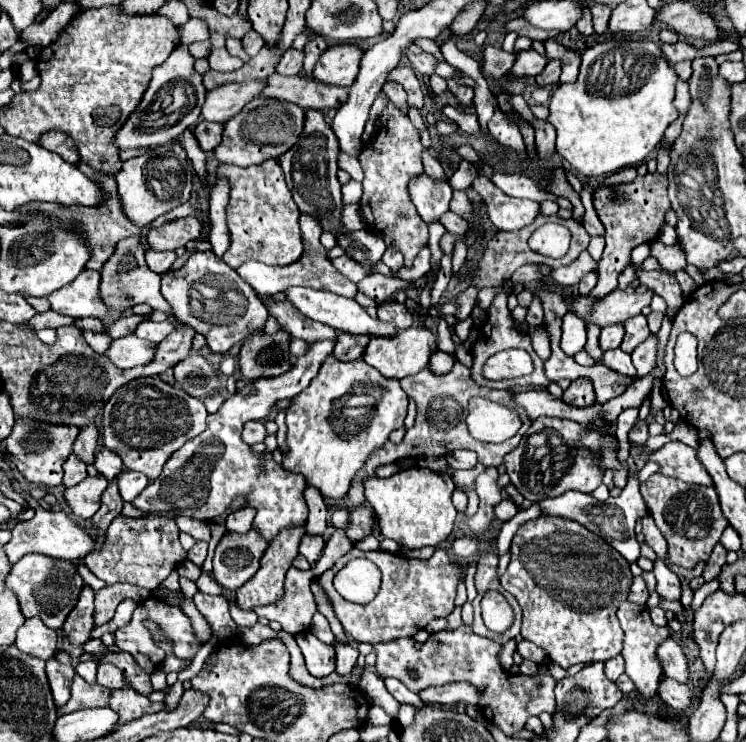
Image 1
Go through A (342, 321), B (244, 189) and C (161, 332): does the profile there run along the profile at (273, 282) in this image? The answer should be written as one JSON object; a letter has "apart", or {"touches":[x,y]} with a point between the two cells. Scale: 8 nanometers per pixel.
{"A":{"touches":[320,289]},"B":{"touches":[281,265]},"C":"apart"}

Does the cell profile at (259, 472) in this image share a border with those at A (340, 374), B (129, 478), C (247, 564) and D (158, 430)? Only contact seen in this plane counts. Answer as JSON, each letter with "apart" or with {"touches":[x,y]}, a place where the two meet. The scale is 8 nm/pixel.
{"A":{"touches":[312,378]},"B":{"touches":[141,492]},"C":{"touches":[260,533]},"D":{"touches":[181,446]}}

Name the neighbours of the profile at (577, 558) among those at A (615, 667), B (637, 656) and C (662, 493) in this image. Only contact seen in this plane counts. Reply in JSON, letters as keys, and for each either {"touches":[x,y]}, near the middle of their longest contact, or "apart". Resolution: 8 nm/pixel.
{"A":{"touches":[612,656]},"B":{"touches":[620,626]},"C":"apart"}

